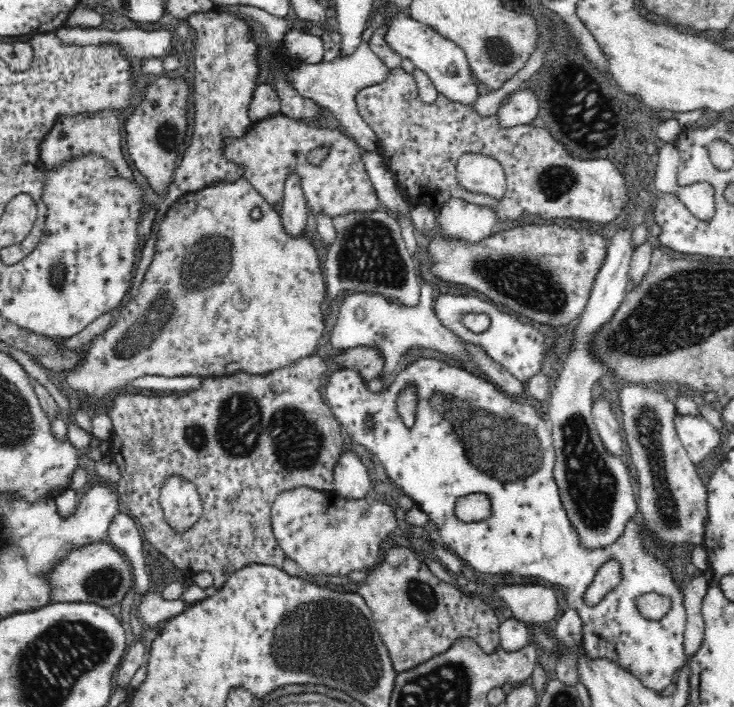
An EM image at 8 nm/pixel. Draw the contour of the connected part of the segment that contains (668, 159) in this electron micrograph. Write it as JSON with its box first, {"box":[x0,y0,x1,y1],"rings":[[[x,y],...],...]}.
{"box":[654,142,683,196],"rings":[[[675,142],[666,143],[659,150],[659,162],[654,170],[655,187],[666,194],[678,196],[683,186],[677,181],[680,166],[680,150]]]}

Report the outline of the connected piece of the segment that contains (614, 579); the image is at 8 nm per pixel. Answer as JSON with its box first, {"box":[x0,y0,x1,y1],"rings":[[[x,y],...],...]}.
{"box":[582,555,622,607],"rings":[[[616,555],[604,562],[596,571],[592,582],[586,586],[582,601],[588,607],[596,606],[622,580],[622,565]]]}

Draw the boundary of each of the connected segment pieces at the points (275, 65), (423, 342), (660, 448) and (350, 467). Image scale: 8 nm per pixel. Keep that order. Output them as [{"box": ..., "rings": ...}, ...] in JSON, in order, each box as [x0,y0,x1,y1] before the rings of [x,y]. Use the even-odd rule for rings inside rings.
[{"box":[264,1,394,152],"rings":[[[386,1],[380,2],[373,12],[367,31],[364,32],[364,44],[360,46],[360,50],[356,52],[351,59],[335,59],[329,63],[318,64],[302,63],[284,55],[284,52],[281,52],[281,50],[277,48],[264,60],[264,66],[268,68],[268,72],[272,74],[273,79],[277,82],[283,82],[283,84],[288,86],[293,92],[297,92],[300,97],[314,101],[320,108],[327,108],[330,114],[335,116],[336,120],[340,122],[338,126],[339,130],[346,133],[363,152],[377,152],[376,144],[378,140],[376,140],[371,126],[366,124],[366,121],[358,112],[354,98],[360,90],[377,86],[378,84],[384,84],[384,82],[388,82],[390,78],[394,78],[392,77],[393,69],[388,68],[367,46],[369,38],[372,37],[372,34],[377,29],[383,28],[389,16]]]},{"box":[331,281,469,384],"rings":[[[426,281],[420,284],[423,284],[420,288],[420,304],[412,308],[396,304],[380,294],[350,291],[338,308],[337,320],[331,330],[331,345],[336,348],[368,346],[381,349],[385,356],[383,372],[387,372],[386,384],[392,382],[392,374],[396,372],[400,360],[418,348],[438,350],[451,358],[469,360],[458,337],[436,316],[432,287],[426,285]]]},{"box":[618,383,707,545],"rings":[[[644,383],[622,384],[618,390],[620,400],[620,412],[622,412],[622,426],[624,428],[626,444],[630,446],[634,468],[638,470],[638,482],[640,482],[637,504],[644,516],[644,522],[654,537],[659,537],[664,543],[691,542],[701,545],[704,526],[707,522],[706,514],[706,487],[698,474],[696,466],[690,460],[683,442],[677,431],[680,414],[676,411],[676,404],[671,390],[666,386]]]},{"box":[334,451,371,500],"rings":[[[353,451],[344,453],[339,460],[335,468],[334,480],[334,492],[346,500],[362,500],[369,496],[371,481],[368,477],[368,469]]]}]

